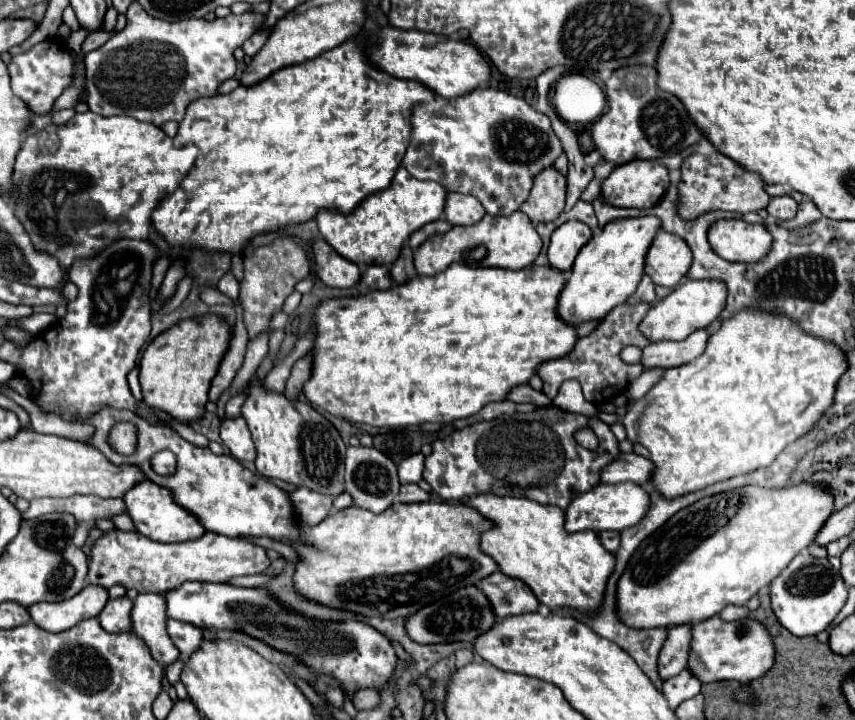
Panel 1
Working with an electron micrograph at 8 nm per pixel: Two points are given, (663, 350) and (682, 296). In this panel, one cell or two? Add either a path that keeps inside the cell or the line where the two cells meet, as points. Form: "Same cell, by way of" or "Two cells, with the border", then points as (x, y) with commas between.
Two cells, with the border (652, 342), (657, 342), (660, 340), (680, 341), (686, 339), (689, 335), (691, 335), (691, 333), (694, 333), (699, 329), (708, 328)

